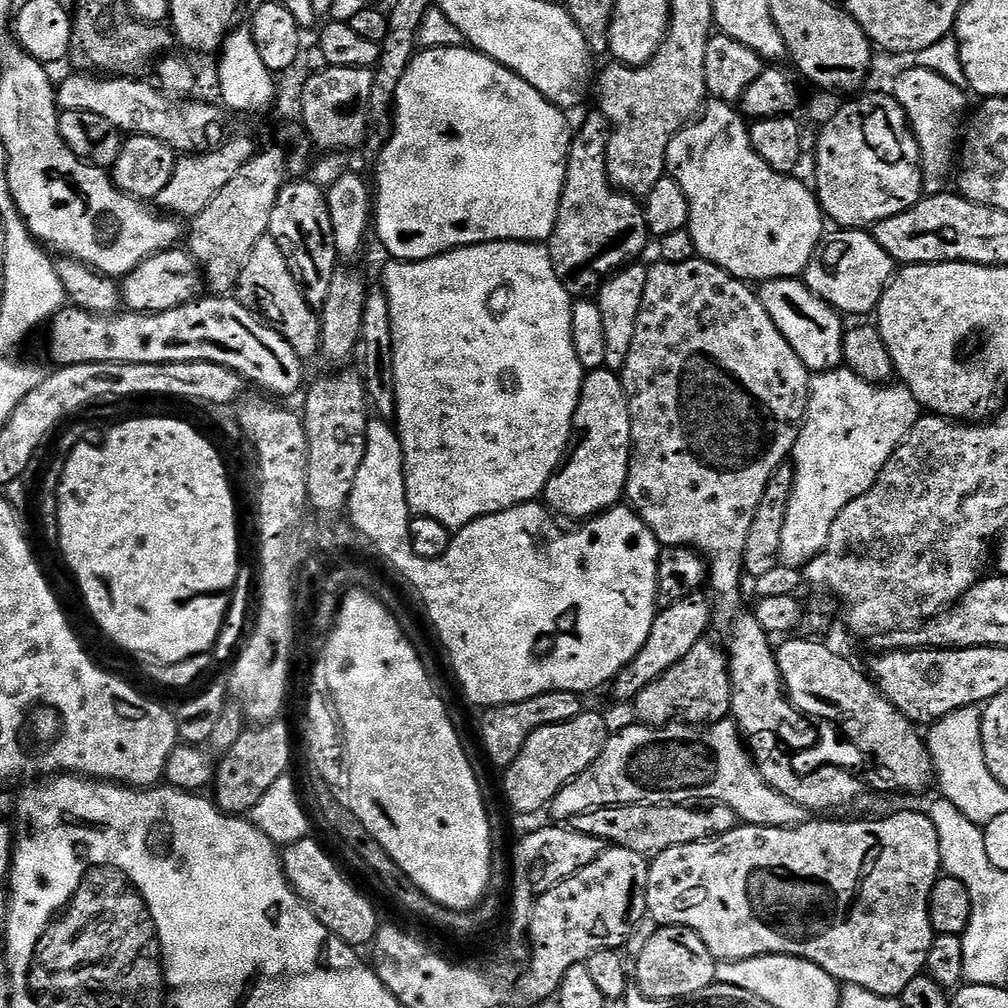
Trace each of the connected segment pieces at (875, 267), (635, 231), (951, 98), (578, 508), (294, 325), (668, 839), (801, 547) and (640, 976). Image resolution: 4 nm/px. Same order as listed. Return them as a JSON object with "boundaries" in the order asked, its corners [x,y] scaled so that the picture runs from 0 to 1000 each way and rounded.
{"boundaries":[[[[825,228],[814,237],[813,242],[808,248],[804,260],[800,264],[796,275],[802,286],[812,292],[822,304],[829,307],[834,312],[842,310],[849,315],[857,315],[860,312],[868,311],[869,305],[873,303],[875,292],[881,287],[881,282],[885,279],[887,273],[887,259],[875,244],[865,235],[864,229],[861,228]]],[[[587,109],[568,130],[562,181],[548,235],[542,240],[554,276],[569,296],[590,295],[607,271],[636,257],[645,239],[636,199],[608,187],[603,176],[604,130],[603,118],[594,109]]],[[[902,65],[890,77],[887,94],[890,101],[895,105],[897,116],[900,117],[907,137],[911,141],[913,172],[917,178],[917,190],[922,194],[931,194],[941,186],[940,183],[946,175],[946,164],[950,159],[950,144],[954,139],[954,120],[957,118],[956,106],[960,103],[959,97],[956,96],[958,94],[957,88],[942,85],[942,81],[938,81],[938,77],[935,77],[935,73],[927,73],[927,69]]],[[[600,364],[582,370],[567,420],[567,435],[562,455],[546,478],[542,478],[538,489],[539,499],[549,509],[568,512],[571,518],[578,518],[612,503],[623,483],[623,455],[626,453],[625,407],[614,372]]],[[[268,233],[256,236],[252,240],[252,248],[248,248],[248,256],[244,256],[244,264],[240,264],[240,272],[232,287],[233,297],[253,310],[263,321],[273,325],[284,339],[296,351],[299,358],[306,359],[317,348],[317,315],[313,305],[306,302],[297,287],[297,280],[286,263],[284,250],[277,246],[276,241]]],[[[610,798],[604,802],[590,802],[576,810],[570,810],[565,815],[573,827],[585,827],[600,838],[629,843],[640,851],[649,851],[665,839],[681,839],[693,833],[705,833],[732,819],[728,804],[718,798],[705,800],[684,800],[681,798]]],[[[836,363],[828,365],[825,369],[815,369],[805,374],[804,384],[802,386],[802,410],[798,413],[798,420],[794,423],[794,434],[790,437],[790,441],[786,443],[784,453],[785,459],[790,466],[790,473],[788,474],[788,482],[784,490],[784,502],[780,506],[780,522],[776,522],[774,559],[780,561],[780,563],[797,564],[817,545],[822,534],[823,522],[827,522],[827,514],[831,514],[831,510],[835,510],[835,506],[839,506],[839,502],[843,498],[847,498],[847,494],[859,490],[863,486],[863,482],[867,482],[871,470],[879,462],[879,458],[885,453],[889,443],[901,434],[903,427],[908,423],[910,417],[913,416],[915,406],[911,398],[905,394],[903,386],[896,383],[890,383],[890,385],[885,384],[859,379]]],[[[655,919],[652,925],[639,937],[635,949],[629,956],[629,976],[633,979],[634,987],[642,992],[677,992],[690,988],[710,975],[711,952],[706,949],[704,942],[683,921],[670,919]]]]}

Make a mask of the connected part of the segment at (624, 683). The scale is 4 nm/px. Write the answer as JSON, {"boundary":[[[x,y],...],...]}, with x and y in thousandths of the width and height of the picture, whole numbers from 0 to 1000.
{"boundary":[[[691,589],[685,593],[677,593],[677,597],[669,597],[669,601],[654,604],[651,608],[651,616],[645,625],[645,633],[637,641],[637,645],[620,663],[612,669],[610,675],[606,676],[605,684],[615,694],[630,695],[631,690],[645,677],[649,677],[658,669],[662,663],[669,662],[693,635],[699,634],[698,627],[708,615],[708,603],[698,592],[698,589]]]}

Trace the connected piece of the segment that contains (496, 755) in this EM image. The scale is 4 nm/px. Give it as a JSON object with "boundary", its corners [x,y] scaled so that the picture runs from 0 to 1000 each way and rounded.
{"boundary":[[[554,685],[553,687],[543,687],[534,688],[530,692],[522,692],[518,696],[509,698],[499,698],[493,702],[483,703],[476,714],[476,738],[480,741],[480,746],[484,749],[484,754],[495,764],[502,764],[514,752],[518,740],[538,720],[550,720],[562,716],[565,712],[575,709],[580,705],[581,698],[578,698],[576,688]]]}

